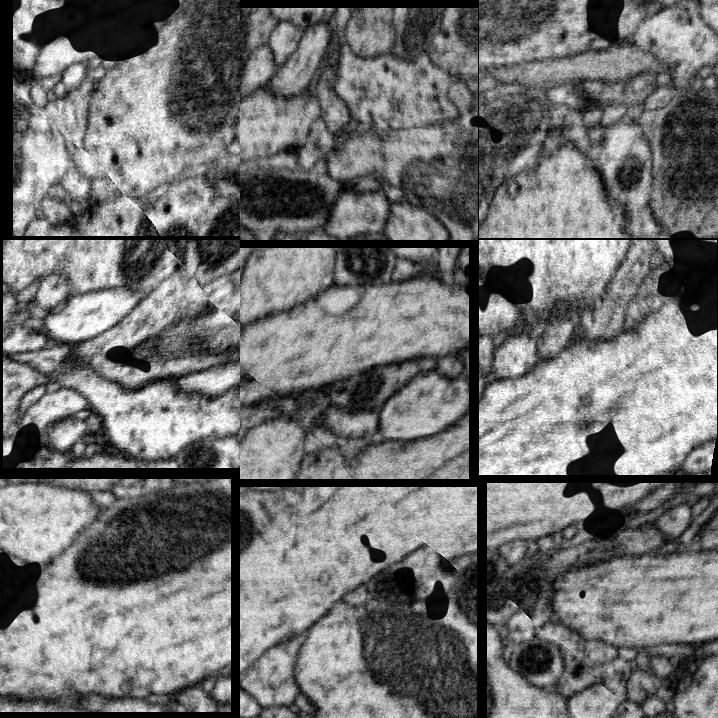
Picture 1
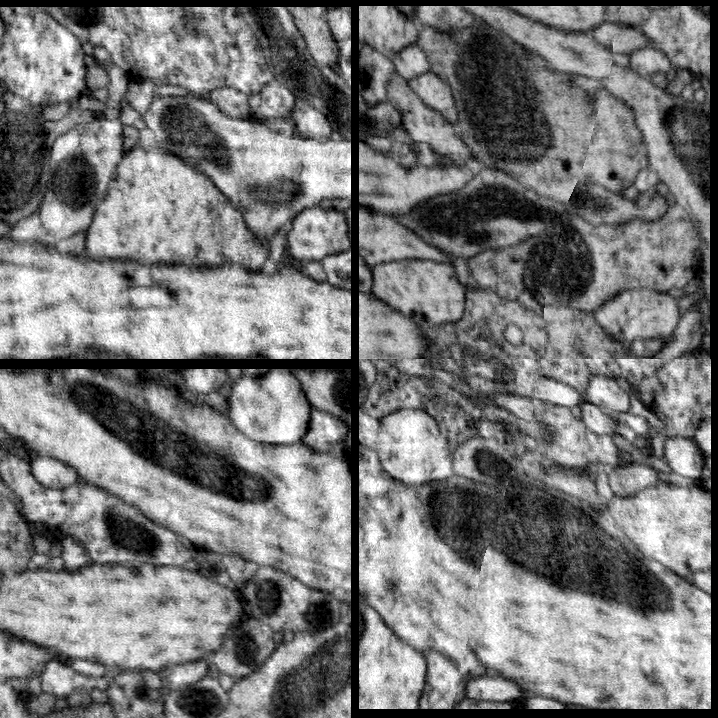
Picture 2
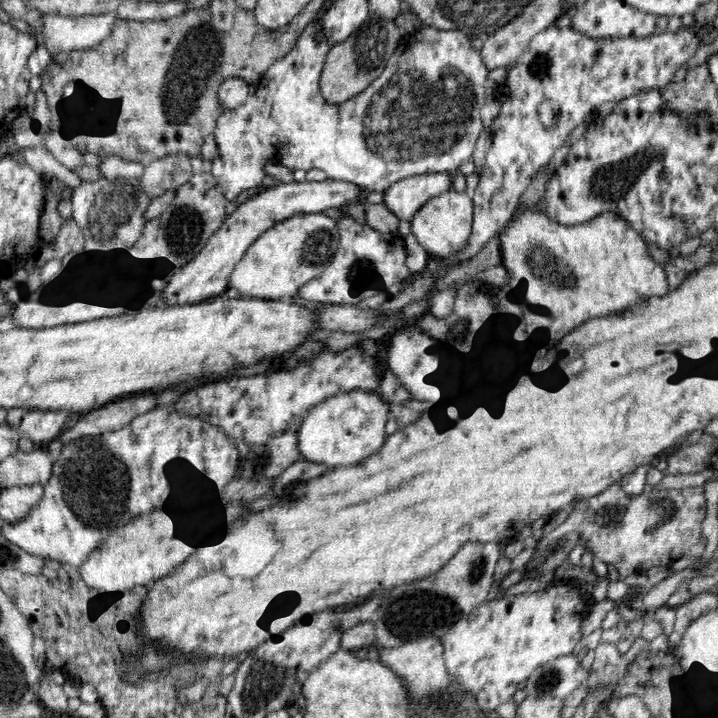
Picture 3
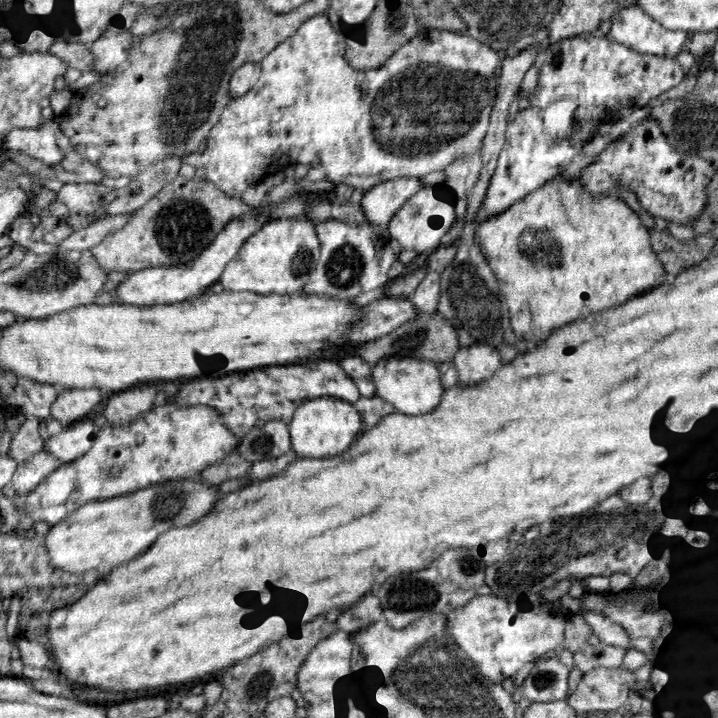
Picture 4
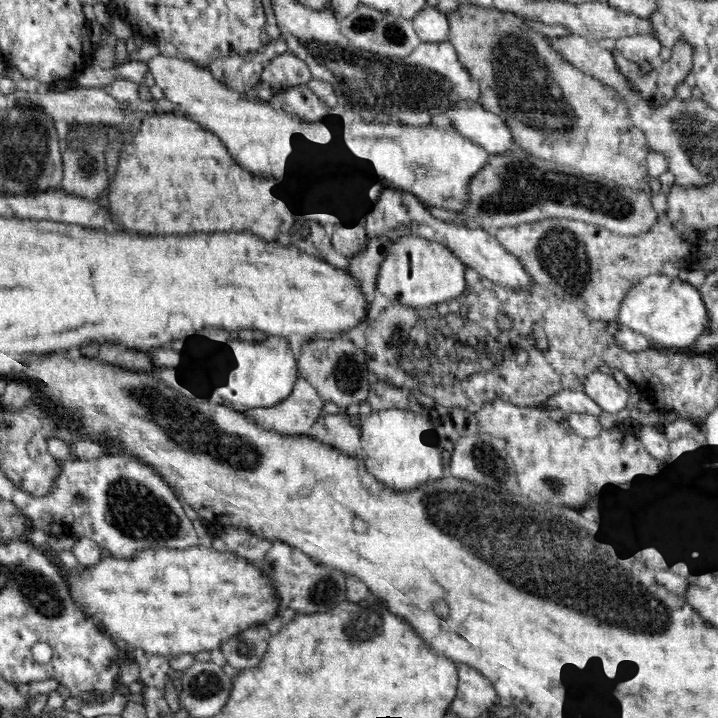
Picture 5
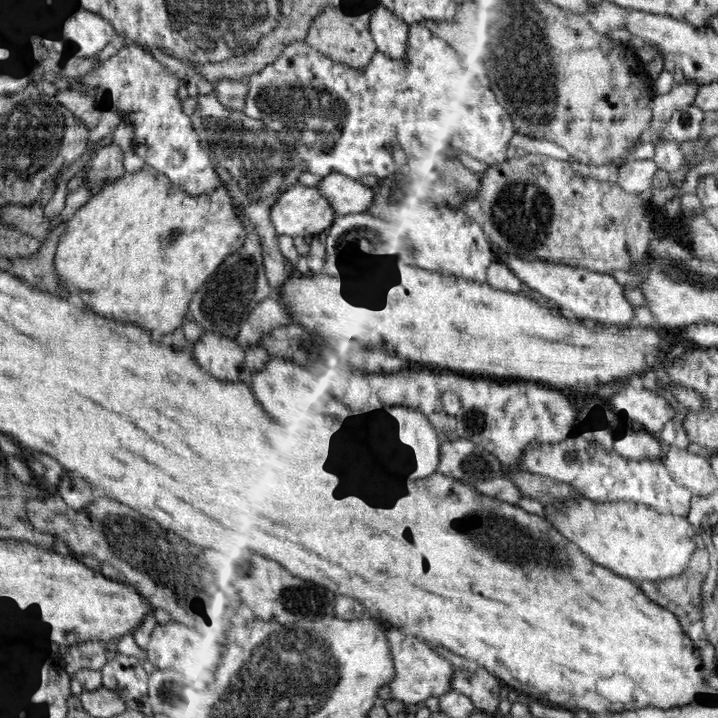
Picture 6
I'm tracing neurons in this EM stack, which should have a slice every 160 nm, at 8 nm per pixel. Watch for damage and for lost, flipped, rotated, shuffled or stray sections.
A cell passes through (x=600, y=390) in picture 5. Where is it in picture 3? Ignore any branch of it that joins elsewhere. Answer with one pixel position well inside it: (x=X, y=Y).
(x=39, y=427)

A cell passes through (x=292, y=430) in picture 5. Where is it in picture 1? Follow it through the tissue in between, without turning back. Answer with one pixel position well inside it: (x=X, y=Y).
(x=363, y=425)

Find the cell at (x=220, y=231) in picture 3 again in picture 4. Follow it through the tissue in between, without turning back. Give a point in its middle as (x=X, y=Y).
(x=160, y=286)

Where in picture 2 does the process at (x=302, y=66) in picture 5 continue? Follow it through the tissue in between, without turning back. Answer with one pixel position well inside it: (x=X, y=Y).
(x=275, y=101)

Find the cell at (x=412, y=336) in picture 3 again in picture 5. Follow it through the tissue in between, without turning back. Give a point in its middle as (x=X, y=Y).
(x=249, y=375)

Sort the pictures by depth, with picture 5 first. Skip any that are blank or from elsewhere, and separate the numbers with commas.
5, 2, 1, 6, 4, 3

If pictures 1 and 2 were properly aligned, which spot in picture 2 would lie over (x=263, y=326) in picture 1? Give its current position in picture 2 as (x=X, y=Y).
(x=439, y=322)

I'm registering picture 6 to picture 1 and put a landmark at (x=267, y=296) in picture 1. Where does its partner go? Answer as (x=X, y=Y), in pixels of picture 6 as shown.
(x=456, y=267)

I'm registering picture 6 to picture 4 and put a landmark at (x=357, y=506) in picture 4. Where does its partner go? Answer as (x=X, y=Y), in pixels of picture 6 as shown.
(x=362, y=517)

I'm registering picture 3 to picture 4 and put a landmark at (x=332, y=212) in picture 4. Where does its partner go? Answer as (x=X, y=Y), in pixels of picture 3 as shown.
(x=338, y=210)

